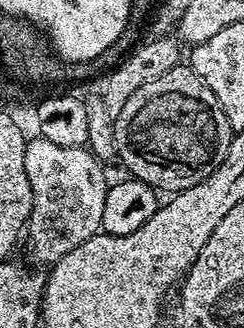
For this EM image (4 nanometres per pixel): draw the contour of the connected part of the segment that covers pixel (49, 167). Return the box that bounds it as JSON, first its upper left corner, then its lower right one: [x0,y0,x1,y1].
[25,137,109,265]

